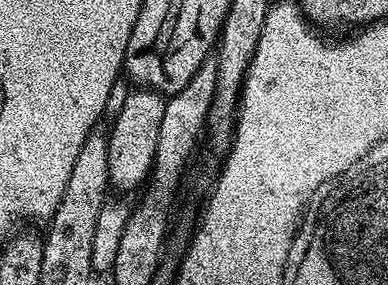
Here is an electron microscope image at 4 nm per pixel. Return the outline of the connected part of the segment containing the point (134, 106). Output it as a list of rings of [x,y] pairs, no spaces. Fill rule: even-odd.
[[[140,87],[129,94],[122,111],[111,122],[112,133],[107,134],[108,184],[113,190],[139,190],[148,180],[157,150],[164,105],[165,98],[161,94],[147,87]]]

